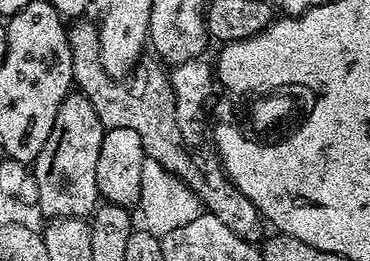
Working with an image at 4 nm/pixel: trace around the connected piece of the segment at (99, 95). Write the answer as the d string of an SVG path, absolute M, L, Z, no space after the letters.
M76 20L68 26L68 39L72 45L72 80L75 89L84 94L90 100L90 104L94 104L94 112L98 112L98 120L102 120L104 129L130 128L138 132L138 136L142 136L145 155L158 160L162 168L182 179L200 197L203 209L207 213L222 220L222 224L226 224L226 228L230 228L230 232L234 232L239 238L253 244L259 243L266 226L258 207L230 181L219 161L207 162L204 158L195 158L184 147L186 138L176 123L172 80L165 67L155 57L144 56L141 57L135 71L127 78L112 78L106 72L106 68L102 68L100 31L97 23L84 21L88 20Z

